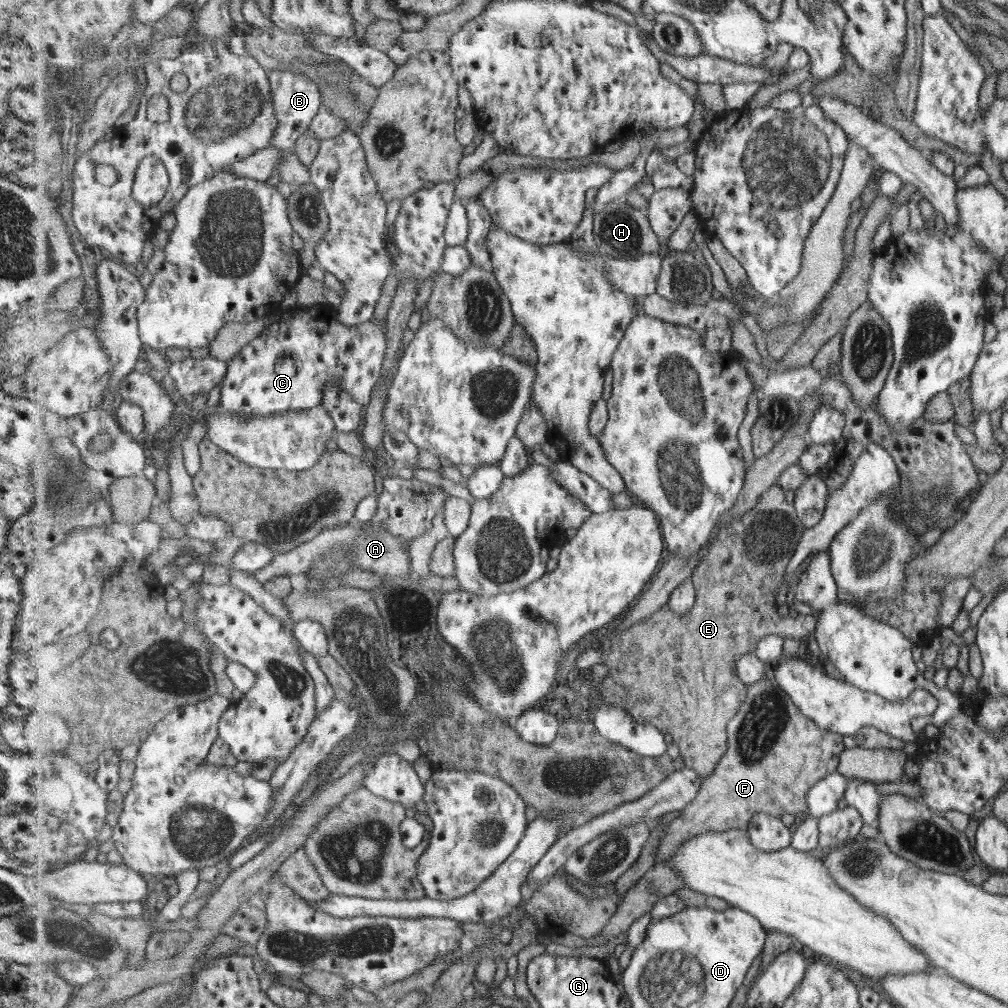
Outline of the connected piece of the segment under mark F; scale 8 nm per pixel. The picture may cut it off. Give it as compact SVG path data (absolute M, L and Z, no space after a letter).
M774 673L771 682L763 680L748 687L746 702L726 728L729 744L723 758L715 772L707 776L695 800L680 811L661 837L659 863L673 856L697 834L709 830L748 830L755 814L807 816L807 793L814 784L837 770L839 757L846 749L843 735L817 727L775 683Z

